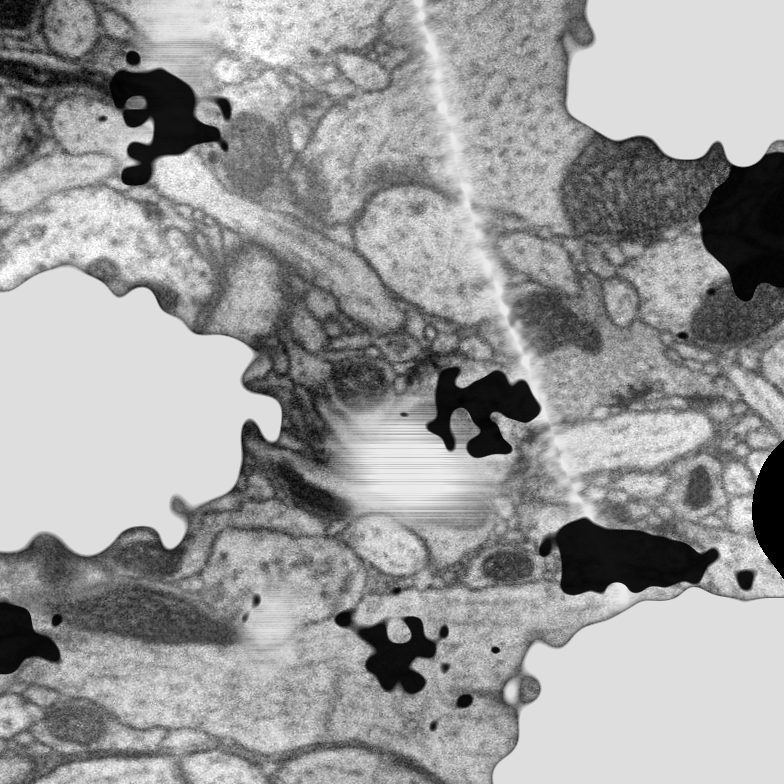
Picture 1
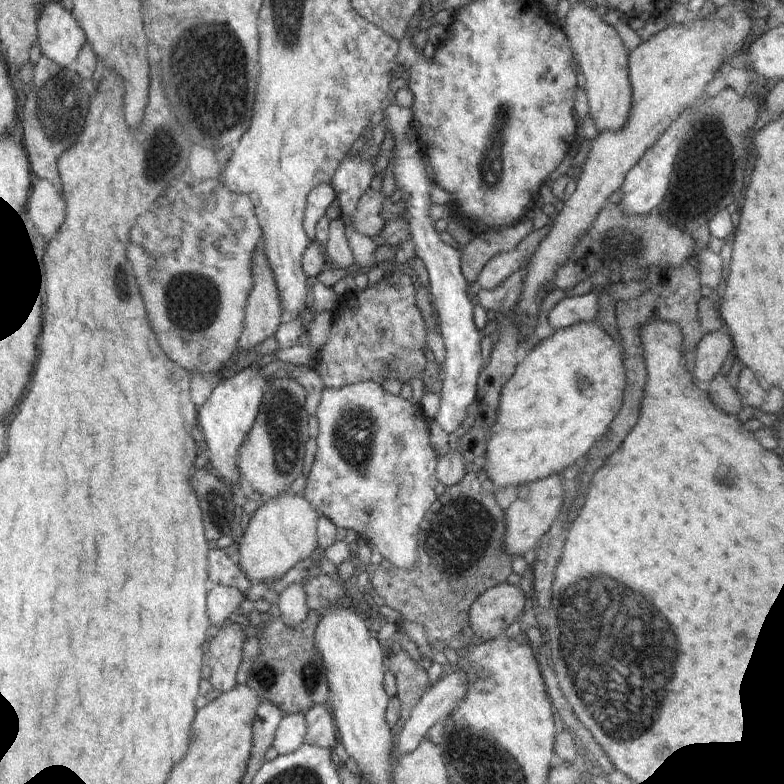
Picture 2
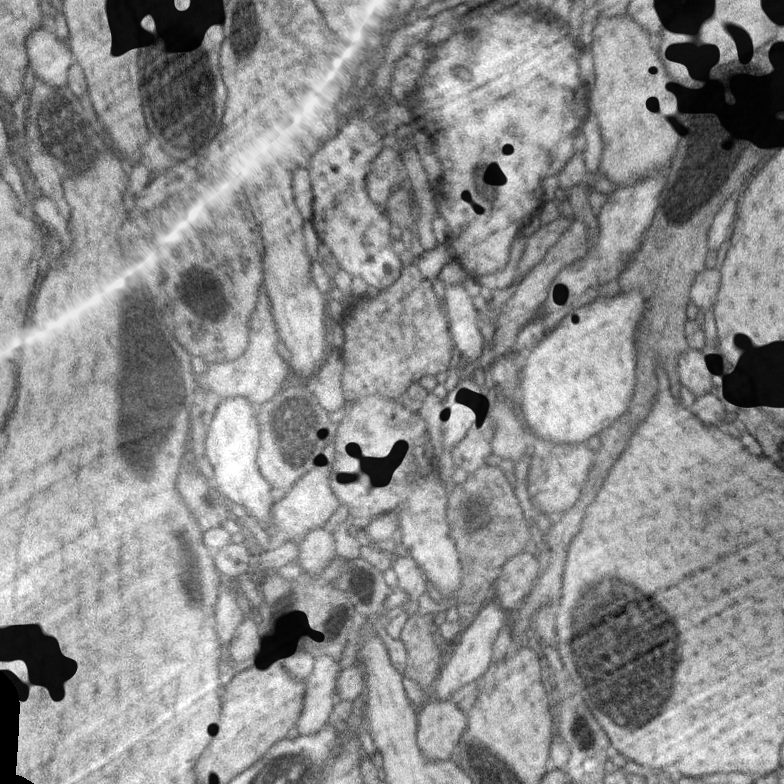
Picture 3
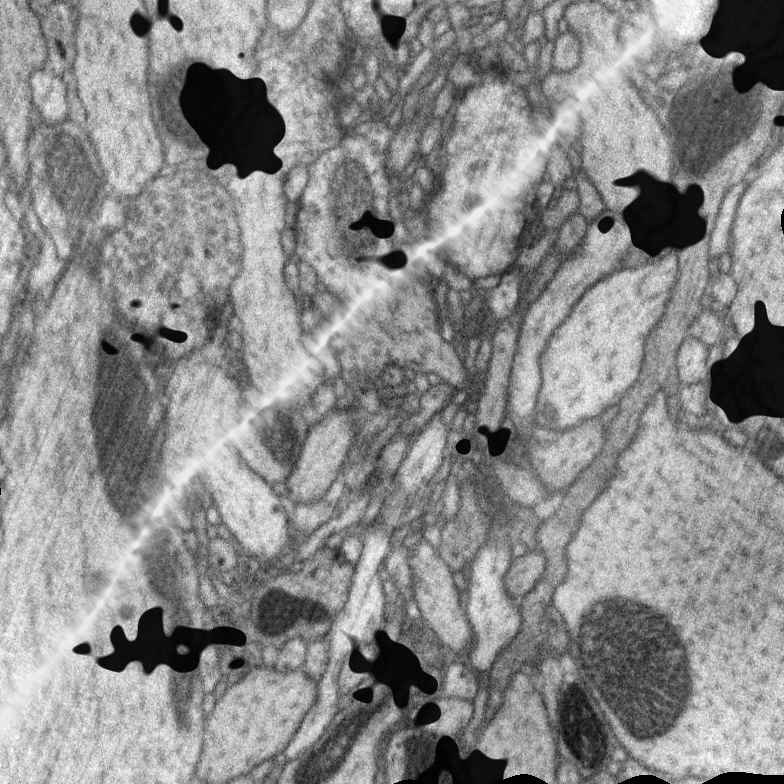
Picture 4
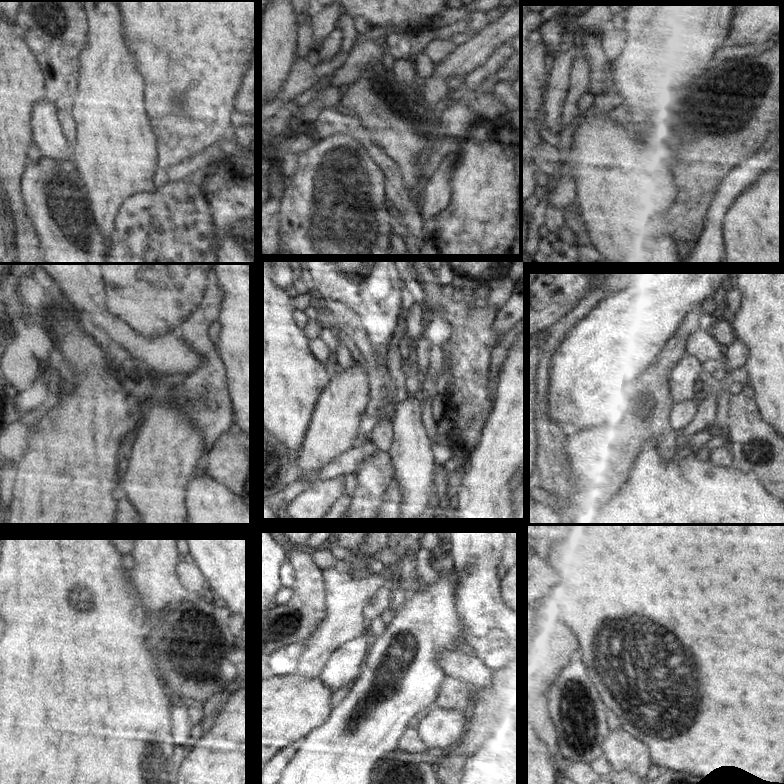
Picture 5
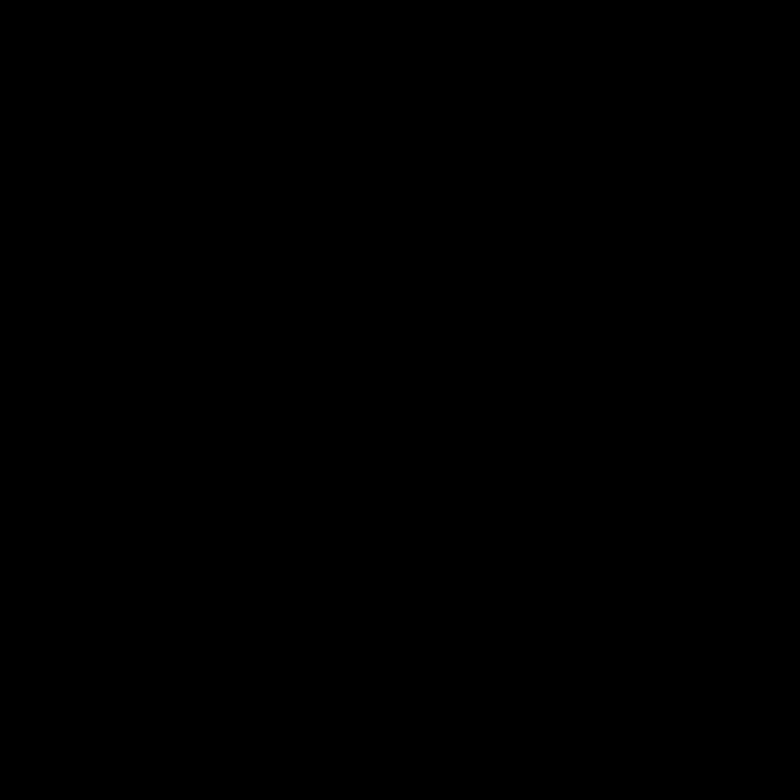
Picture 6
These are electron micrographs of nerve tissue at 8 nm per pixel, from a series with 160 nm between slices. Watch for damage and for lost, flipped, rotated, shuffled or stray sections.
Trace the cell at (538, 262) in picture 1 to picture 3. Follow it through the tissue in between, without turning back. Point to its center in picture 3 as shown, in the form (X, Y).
(555, 479)

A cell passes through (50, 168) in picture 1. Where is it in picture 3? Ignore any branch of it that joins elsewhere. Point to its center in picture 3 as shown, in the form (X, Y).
(640, 113)

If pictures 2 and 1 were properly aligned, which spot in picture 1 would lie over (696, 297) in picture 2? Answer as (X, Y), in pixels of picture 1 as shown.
(307, 94)

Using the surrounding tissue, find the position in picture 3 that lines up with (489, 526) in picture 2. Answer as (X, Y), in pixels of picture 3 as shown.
(504, 510)

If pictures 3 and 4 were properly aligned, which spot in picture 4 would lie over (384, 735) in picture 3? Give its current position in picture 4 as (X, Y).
(373, 752)

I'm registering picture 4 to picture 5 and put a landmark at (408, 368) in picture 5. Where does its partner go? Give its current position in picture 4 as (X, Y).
(413, 360)

